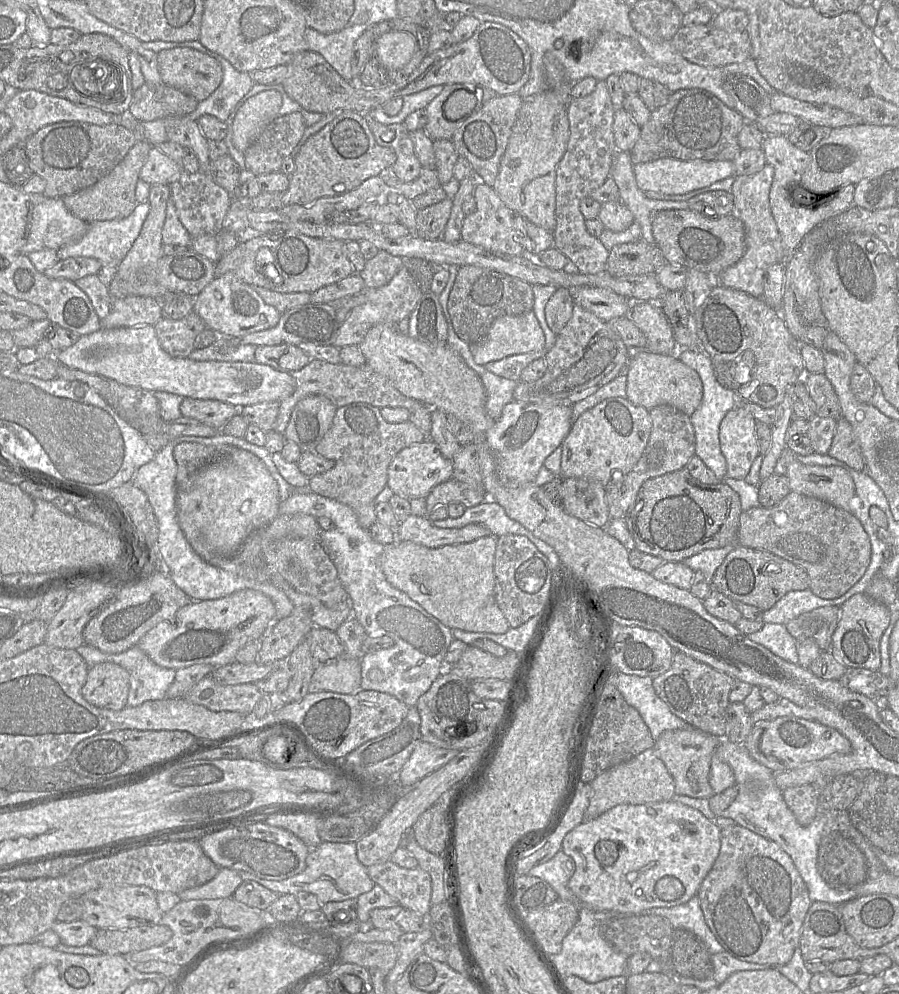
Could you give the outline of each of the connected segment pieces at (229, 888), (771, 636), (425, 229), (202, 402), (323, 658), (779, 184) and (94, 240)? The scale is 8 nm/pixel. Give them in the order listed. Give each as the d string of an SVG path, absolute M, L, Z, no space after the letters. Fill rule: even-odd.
M219 868L218 874L207 883L186 889L179 894L181 900L219 899L232 897L243 882L239 873L227 868Z
M764 623L761 630L745 635L749 640L761 644L781 659L798 664L797 641L785 625Z
M449 195L444 200L417 211L415 235L426 240L441 238L450 217L452 206L453 199Z
M183 398L181 415L194 418L208 426L221 429L227 420L236 415L239 408L213 399Z
M313 627L304 639L308 642L312 656L319 664L345 656L345 649L336 632L326 628Z
M767 135L763 141L762 149L767 163L775 169L770 190L770 207L785 249L786 262L813 228L854 205L855 188L852 184L844 185L838 189L837 195L833 198L827 197L826 193L830 192L825 192L823 195L815 194L804 186L799 188L800 192L794 193L792 188L800 183L801 176L811 161L810 152L797 148L787 136L783 135ZM808 192L813 195L809 196Z
M147 201L138 203L133 212L125 218L89 223L89 228L81 239L57 250L59 260L73 257L95 258L102 265L100 275L104 278L112 276L138 237L149 210L150 204Z

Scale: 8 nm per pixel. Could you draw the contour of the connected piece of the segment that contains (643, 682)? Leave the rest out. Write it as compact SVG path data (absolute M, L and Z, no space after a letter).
M617 672L616 687L625 701L634 707L647 725L651 737L656 741L667 730L692 728L688 723L674 715L669 707L658 697L653 688L653 678L627 675Z

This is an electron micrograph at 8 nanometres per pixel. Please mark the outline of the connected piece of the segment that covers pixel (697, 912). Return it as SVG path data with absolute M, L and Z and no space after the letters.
M697 896L692 897L685 904L673 907L650 908L645 910L643 914L666 917L670 921L673 930L686 929L694 933L711 954L725 951L705 922Z

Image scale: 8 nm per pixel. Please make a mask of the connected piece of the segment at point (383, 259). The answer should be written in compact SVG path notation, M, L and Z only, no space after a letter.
M379 250L375 257L366 261L364 269L358 274L364 280L366 289L375 289L388 284L403 266L404 259Z

